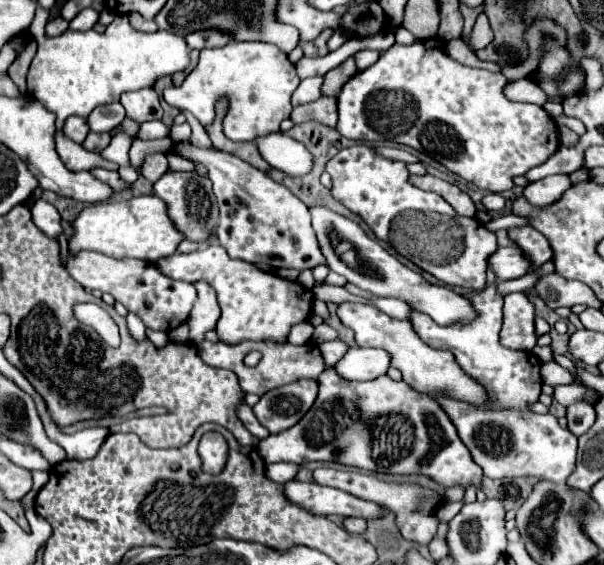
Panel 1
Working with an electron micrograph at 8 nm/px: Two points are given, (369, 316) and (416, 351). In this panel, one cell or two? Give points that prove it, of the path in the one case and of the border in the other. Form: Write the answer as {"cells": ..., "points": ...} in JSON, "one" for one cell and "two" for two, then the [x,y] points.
{"cells":"one","points":[[396,328]]}

